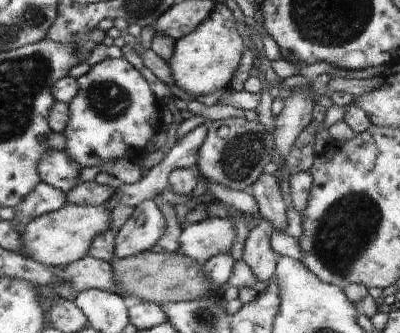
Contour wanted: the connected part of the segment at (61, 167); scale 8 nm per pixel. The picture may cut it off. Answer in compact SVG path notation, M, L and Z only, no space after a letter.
M49 149L38 162L40 182L66 193L77 182L81 167L64 150Z

